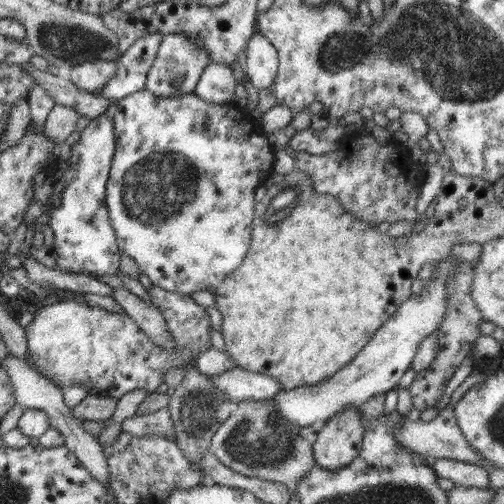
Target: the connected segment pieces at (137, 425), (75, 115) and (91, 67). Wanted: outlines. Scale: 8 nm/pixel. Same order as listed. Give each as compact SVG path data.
M169 408L151 410L146 414L135 414L124 420L121 430L136 436L162 435L175 442L175 430Z
M55 104L47 116L43 127L43 133L52 144L65 142L76 129L80 114L72 107Z
M92 59L72 67L70 81L80 90L98 93L116 75L117 64L108 59Z

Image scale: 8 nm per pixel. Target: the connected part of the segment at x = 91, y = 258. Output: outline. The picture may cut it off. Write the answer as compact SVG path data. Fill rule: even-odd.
M102 114L94 119L81 132L79 141L72 146L71 156L68 159L68 169L60 181L66 183L60 196L58 207L52 205L48 225L54 233L53 256L57 264L55 268L62 272L75 275L116 275L120 266L120 249L117 245L116 233L112 228L109 212L106 206L106 183L109 179L109 170L115 152L114 125L110 114Z

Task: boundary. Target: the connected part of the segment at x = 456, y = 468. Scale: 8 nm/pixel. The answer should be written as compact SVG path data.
M437 458L433 469L440 478L447 478L454 485L464 487L486 488L490 487L488 468L479 464L460 462L449 458Z

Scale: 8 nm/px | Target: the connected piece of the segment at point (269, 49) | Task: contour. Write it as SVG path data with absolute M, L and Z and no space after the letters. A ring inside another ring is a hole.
M256 32L246 46L244 54L244 71L259 92L269 89L276 80L279 66L279 55L273 44Z

